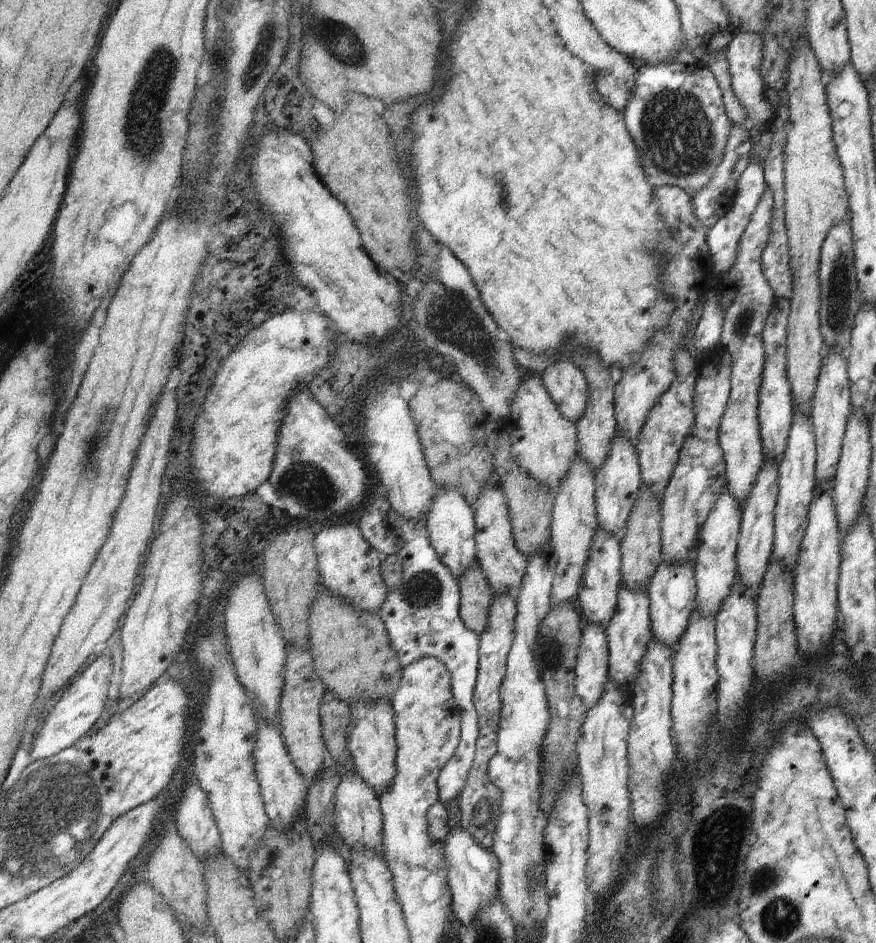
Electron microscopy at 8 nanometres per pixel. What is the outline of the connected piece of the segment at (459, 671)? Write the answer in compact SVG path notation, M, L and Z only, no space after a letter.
M373 474L371 500L363 504L356 520L373 549L387 556L397 554L405 562L403 584L399 588L390 589L379 612L401 668L413 664L415 660L431 656L443 661L451 672L455 704L462 716L462 740L455 756L447 762L438 778L440 802L451 802L465 790L478 748L480 726L474 690L480 666L480 635L467 628L462 620L458 579L452 576L453 572L436 555L435 548L431 545L427 517L407 520L399 516L399 512L393 510L387 492Z

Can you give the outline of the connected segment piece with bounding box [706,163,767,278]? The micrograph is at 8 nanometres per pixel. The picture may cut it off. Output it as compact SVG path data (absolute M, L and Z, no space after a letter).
M748 163L743 169L741 178L738 179L737 194L734 195L733 207L706 231L707 250L712 258L713 278L726 273L733 264L741 236L750 222L750 216L754 214L755 207L758 206L759 198L761 198L765 187L767 185L763 179L761 165L759 163Z

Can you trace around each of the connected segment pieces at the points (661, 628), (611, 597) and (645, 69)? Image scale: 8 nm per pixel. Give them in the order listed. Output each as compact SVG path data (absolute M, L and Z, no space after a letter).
M663 560L655 572L655 576L649 580L646 588L650 597L650 612L653 625L653 635L661 644L675 647L675 644L681 640L681 636L687 630L687 622L691 612L695 610L695 580L693 580L693 570L695 565L691 562L679 562L679 564L671 564L667 560Z
M597 526L589 560L587 560L587 569L583 574L583 585L577 596L581 611L584 616L587 616L588 623L601 624L605 628L617 612L619 588L623 583L621 537L622 535L617 533L609 534L607 530L603 530L603 526Z
M699 62L692 65L671 63L670 65L641 65L638 69L635 96L628 103L623 116L627 128L638 146L644 169L655 186L671 185L688 191L702 191L714 178L719 163L726 152L727 139L730 138L729 122L722 103L722 94L713 73Z

